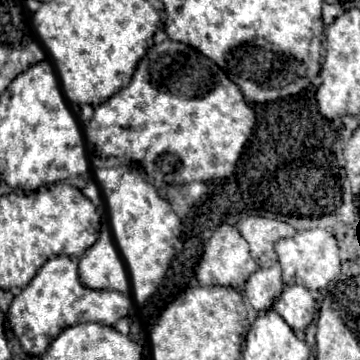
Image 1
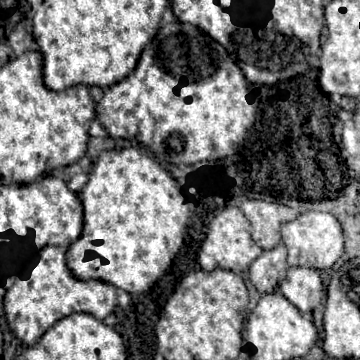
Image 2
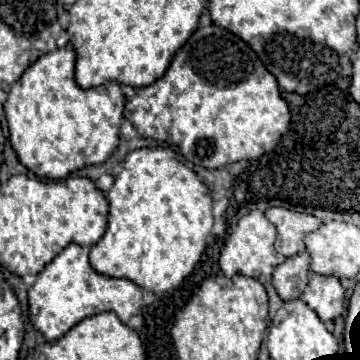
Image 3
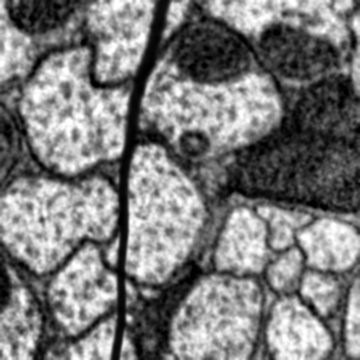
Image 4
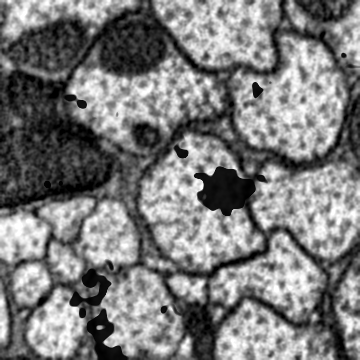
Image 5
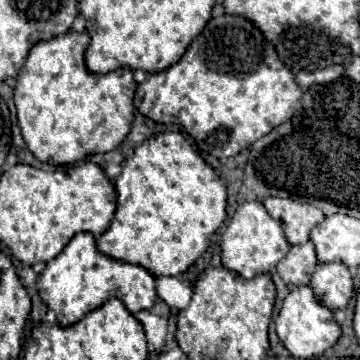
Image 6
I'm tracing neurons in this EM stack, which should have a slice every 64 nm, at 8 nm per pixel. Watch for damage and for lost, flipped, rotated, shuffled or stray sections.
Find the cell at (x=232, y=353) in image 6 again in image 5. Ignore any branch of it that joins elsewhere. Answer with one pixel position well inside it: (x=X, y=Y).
(x=135, y=320)

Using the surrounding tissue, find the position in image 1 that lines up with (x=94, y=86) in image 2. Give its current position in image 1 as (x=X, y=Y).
(x=89, y=100)

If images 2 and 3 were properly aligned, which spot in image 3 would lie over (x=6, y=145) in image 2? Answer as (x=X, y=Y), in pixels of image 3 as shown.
(x=32, y=145)

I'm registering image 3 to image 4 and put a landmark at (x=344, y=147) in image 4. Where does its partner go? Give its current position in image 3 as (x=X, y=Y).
(x=348, y=148)

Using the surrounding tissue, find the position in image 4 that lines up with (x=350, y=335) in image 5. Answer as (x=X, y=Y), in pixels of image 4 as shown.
(x=28, y=344)

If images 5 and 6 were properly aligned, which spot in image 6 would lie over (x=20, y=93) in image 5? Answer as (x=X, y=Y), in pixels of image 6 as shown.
(x=339, y=98)

